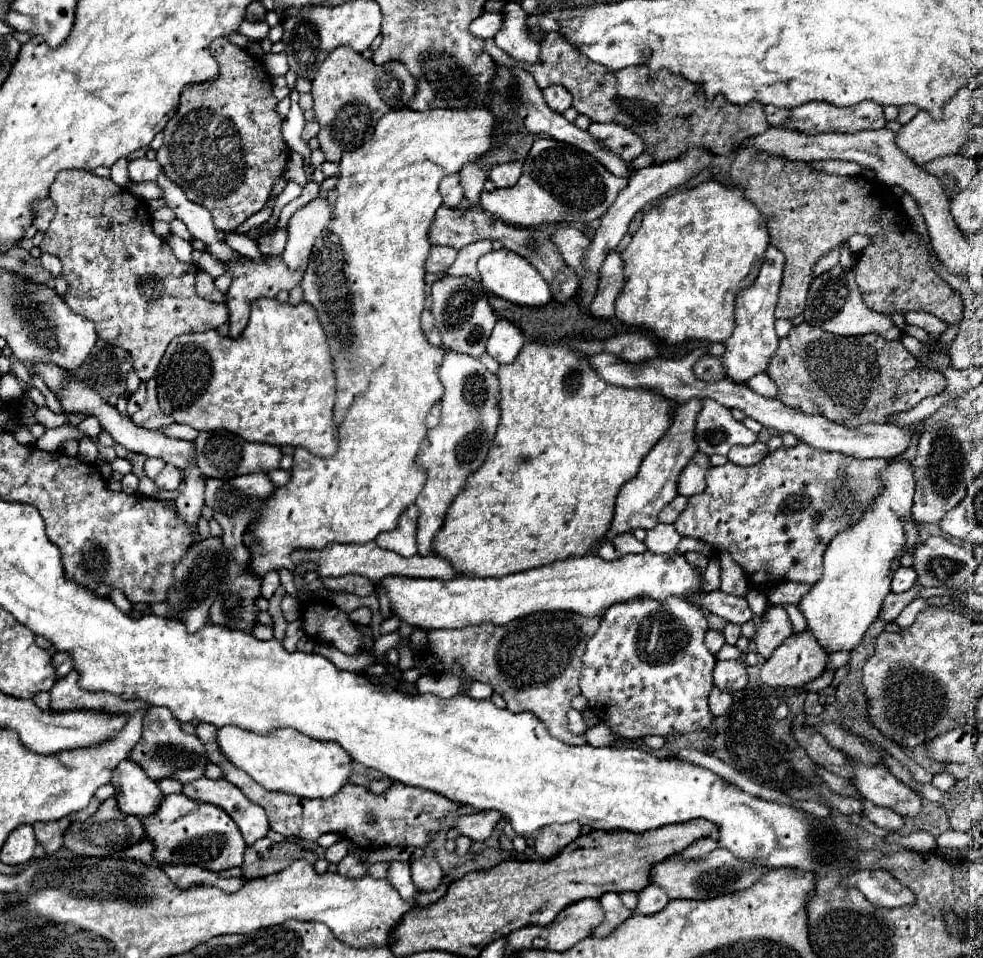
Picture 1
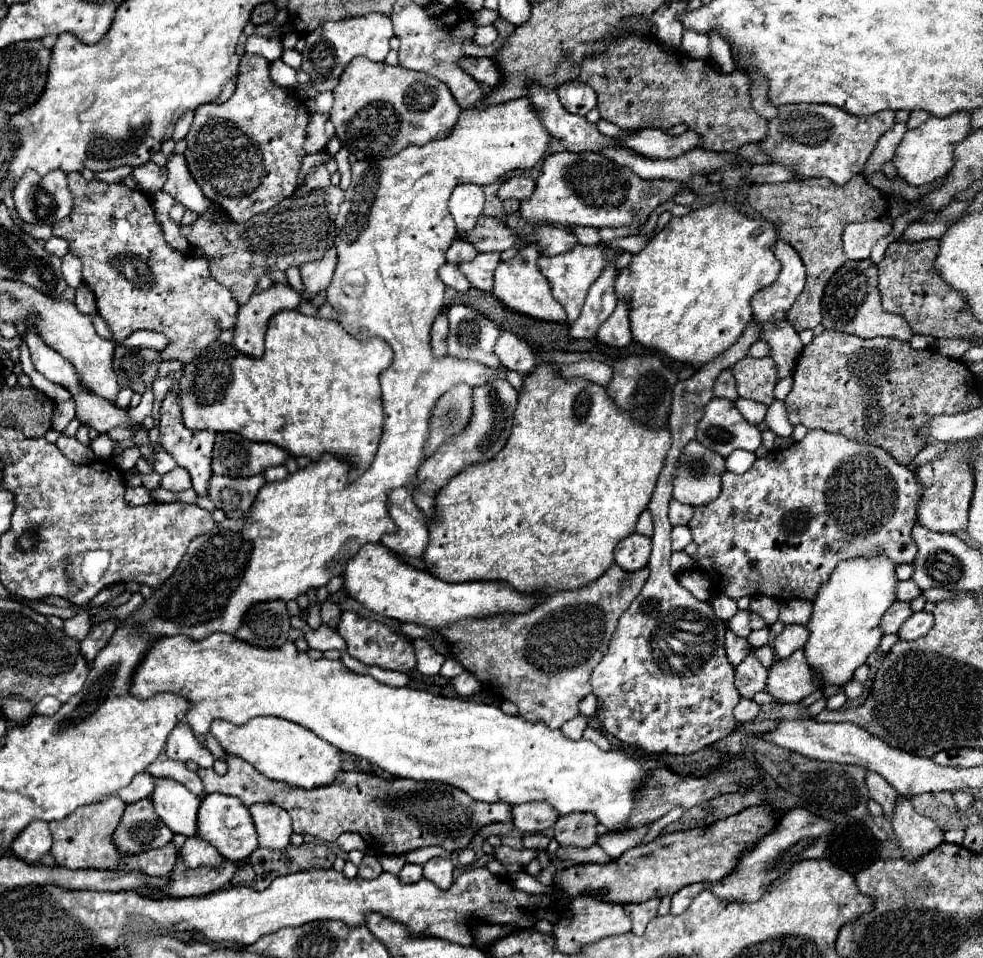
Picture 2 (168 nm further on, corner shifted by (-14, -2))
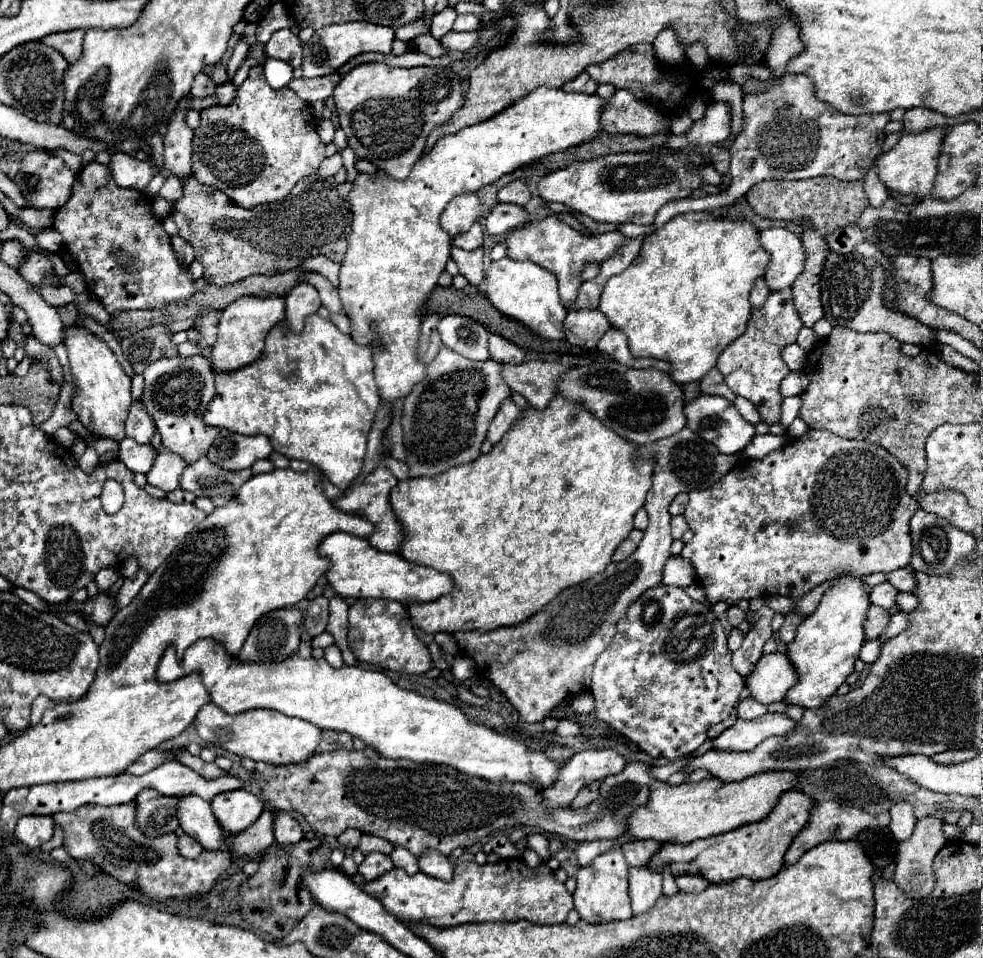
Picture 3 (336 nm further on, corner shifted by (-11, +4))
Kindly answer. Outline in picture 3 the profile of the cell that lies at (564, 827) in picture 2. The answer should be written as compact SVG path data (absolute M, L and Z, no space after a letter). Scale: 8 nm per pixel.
M582 788L580 792L578 792L578 796L572 800L572 804L570 804L570 808L584 808L584 806L588 806L590 802L594 802L598 798L598 790L596 788Z

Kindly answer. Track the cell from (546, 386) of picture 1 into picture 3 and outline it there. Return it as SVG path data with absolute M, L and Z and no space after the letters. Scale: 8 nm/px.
M556 394L548 402L548 408L544 408L544 410L536 410L534 406L528 406L520 414L520 418L512 424L512 428L504 434L504 438L488 454L482 454L468 464L454 466L454 468L446 470L444 474L438 474L432 478L408 478L404 482L398 482L390 494L390 504L394 506L396 516L402 520L402 526L408 536L400 550L400 556L406 558L408 562L416 562L420 566L428 566L428 568L440 570L444 574L450 574L452 580L456 582L456 596L452 596L452 600L446 600L444 604L438 604L438 600L436 600L436 604L414 604L412 608L408 608L412 622L430 634L458 632L458 630L492 630L492 628L500 628L500 626L508 626L508 624L520 624L522 620L526 620L528 616L538 612L542 606L546 606L564 588L576 586L576 584L592 578L594 574L600 574L612 562L612 552L616 550L616 546L634 528L634 524L632 524L634 514L636 514L636 510L640 510L644 506L646 494L652 486L652 468L654 468L656 460L654 460L654 456L648 456L648 458L640 456L638 448L640 448L640 444L636 444L628 438L622 438L616 432L612 432L610 428L606 428L606 424L602 424L582 402L578 404L574 400L564 398L562 394Z

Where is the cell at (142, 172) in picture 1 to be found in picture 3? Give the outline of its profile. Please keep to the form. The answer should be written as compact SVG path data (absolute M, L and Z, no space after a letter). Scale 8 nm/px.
M122 152L112 156L110 172L116 184L120 184L122 188L132 188L132 190L144 190L154 176L150 162L138 160Z

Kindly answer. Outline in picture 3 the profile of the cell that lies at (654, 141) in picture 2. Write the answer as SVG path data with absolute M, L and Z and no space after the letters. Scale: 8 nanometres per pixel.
M714 102L704 118L694 122L684 134L666 134L666 148L684 150L690 146L714 146L730 136L730 108L726 102Z

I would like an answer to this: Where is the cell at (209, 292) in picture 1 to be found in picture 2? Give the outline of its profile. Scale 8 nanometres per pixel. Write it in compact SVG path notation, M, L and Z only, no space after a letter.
M323 164L309 170L305 184L295 190L291 198L279 202L279 206L257 214L245 224L231 222L219 206L211 202L211 214L219 214L215 222L211 218L197 218L189 226L181 226L181 236L195 248L203 250L209 260L211 276L231 290L239 304L247 302L255 292L255 286L269 270L285 272L289 266L301 266L323 258L323 254L335 246L335 216L343 202L343 190L331 184L331 176Z

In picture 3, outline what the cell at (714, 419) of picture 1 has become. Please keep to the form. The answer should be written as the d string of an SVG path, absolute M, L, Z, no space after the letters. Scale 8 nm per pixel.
M702 394L692 404L686 404L684 414L688 420L688 428L692 428L692 432L696 432L706 442L714 444L722 454L742 452L750 444L752 436L755 435L755 427L738 414L736 406L730 400L724 400L722 396Z

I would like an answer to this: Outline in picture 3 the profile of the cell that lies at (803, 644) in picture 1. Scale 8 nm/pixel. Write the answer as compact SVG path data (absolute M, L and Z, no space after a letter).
M786 652L764 654L752 674L746 678L746 686L752 692L752 698L762 704L772 704L784 700L786 692L796 686L798 674L792 668L792 662Z

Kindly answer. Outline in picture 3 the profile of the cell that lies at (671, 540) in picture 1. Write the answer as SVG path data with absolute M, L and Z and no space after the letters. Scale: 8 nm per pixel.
M672 516L670 524L672 524L672 538L674 540L680 540L682 534L688 530L688 524L686 524L684 516Z

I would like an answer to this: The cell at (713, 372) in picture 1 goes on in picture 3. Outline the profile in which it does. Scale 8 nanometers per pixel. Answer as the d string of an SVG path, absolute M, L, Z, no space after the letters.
M712 368L712 370L700 380L700 384L702 384L702 392L704 392L704 394L716 394L716 396L722 396L722 398L728 398L728 400L734 400L734 398L736 398L736 394L724 384L718 368Z

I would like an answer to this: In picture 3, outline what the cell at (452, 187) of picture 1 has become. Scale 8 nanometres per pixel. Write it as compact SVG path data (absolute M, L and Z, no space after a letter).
M464 192L448 202L440 216L440 224L450 236L456 236L460 232L466 232L478 220L480 212L482 212L480 198L474 192Z

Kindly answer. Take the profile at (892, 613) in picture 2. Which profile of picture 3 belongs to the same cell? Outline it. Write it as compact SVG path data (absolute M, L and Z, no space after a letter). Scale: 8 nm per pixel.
M870 606L868 610L868 620L866 620L866 640L872 640L872 638L878 638L886 628L888 628L888 622L890 622L890 614L888 610L884 608L878 608L878 606Z

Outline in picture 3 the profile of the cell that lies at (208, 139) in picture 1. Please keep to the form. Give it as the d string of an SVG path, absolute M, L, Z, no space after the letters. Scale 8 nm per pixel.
M252 66L248 78L238 88L234 100L228 106L210 106L200 110L200 126L192 138L192 170L194 178L202 184L222 190L234 204L242 208L254 208L258 204L276 202L288 196L294 184L310 174L316 174L324 156L324 144L314 128L312 106L298 98L290 88L272 90L264 80L262 66Z

